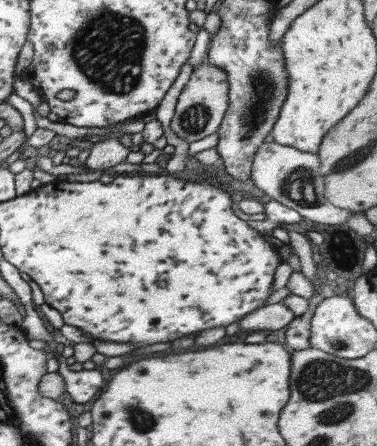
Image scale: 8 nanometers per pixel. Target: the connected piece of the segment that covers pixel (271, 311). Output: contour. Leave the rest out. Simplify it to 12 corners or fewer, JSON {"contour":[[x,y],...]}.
{"contour":[[281,303],[246,314],[239,324],[256,332],[280,330],[296,317]]}

